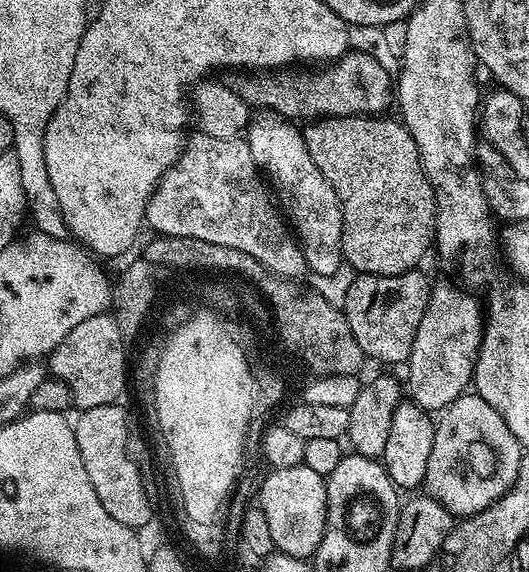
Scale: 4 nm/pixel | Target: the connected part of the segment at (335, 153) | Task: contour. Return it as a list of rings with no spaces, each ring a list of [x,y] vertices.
[[[351,114],[348,118],[320,118],[302,127],[305,148],[309,148],[309,156],[313,156],[313,164],[321,168],[321,176],[333,184],[333,192],[337,192],[337,200],[343,209],[343,244],[341,247],[341,258],[344,263],[352,266],[355,274],[380,274],[381,276],[393,276],[403,274],[407,270],[416,269],[419,261],[426,256],[427,250],[432,249],[435,236],[435,193],[431,187],[431,181],[425,176],[421,156],[413,136],[407,131],[402,121],[391,116],[364,116],[362,114]]]

